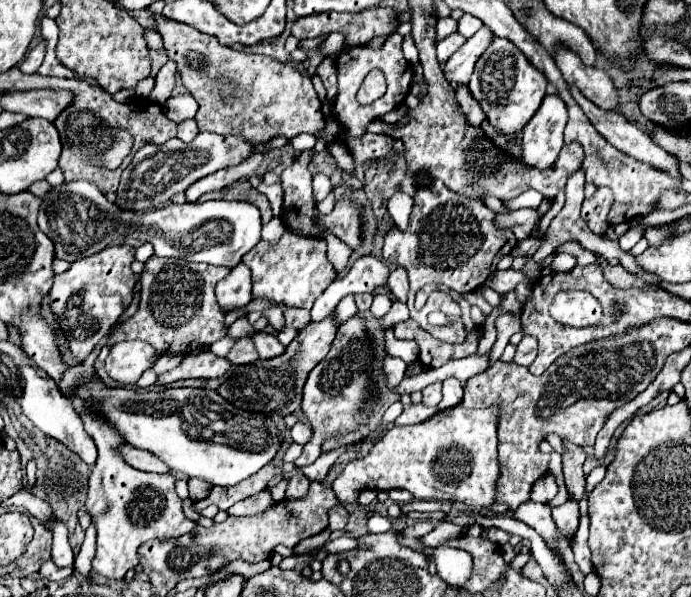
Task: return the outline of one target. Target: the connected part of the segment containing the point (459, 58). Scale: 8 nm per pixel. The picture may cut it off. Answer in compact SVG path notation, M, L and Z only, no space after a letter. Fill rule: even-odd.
M485 25L465 41L463 47L459 47L453 57L447 59L447 63L443 65L443 73L447 83L453 87L453 91L457 91L457 87L467 85L467 79L473 73L473 67L477 63L477 59L481 57L481 53L489 47L493 39L491 29L487 29Z

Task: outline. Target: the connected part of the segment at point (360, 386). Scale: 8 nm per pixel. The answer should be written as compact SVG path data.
M353 317L337 329L337 337L331 345L331 351L321 363L315 365L315 369L309 373L307 383L303 387L301 409L313 427L313 439L303 447L301 457L294 461L297 467L315 463L315 459L321 455L321 443L327 437L345 435L357 429L363 423L365 411L377 403L371 399L371 393L369 393L367 369L373 361L371 355L373 351L367 341L367 329L363 319Z

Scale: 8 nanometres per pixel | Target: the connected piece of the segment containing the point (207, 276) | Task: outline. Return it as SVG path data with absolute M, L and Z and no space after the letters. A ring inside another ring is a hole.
M151 257L141 273L141 305L139 311L115 329L109 337L109 347L125 339L143 339L159 353L191 353L227 335L223 327L225 313L217 305L215 285L231 269L213 267L207 263L189 263L185 259Z

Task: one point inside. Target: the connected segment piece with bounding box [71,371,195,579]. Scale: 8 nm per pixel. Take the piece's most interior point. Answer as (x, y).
(144, 506)

